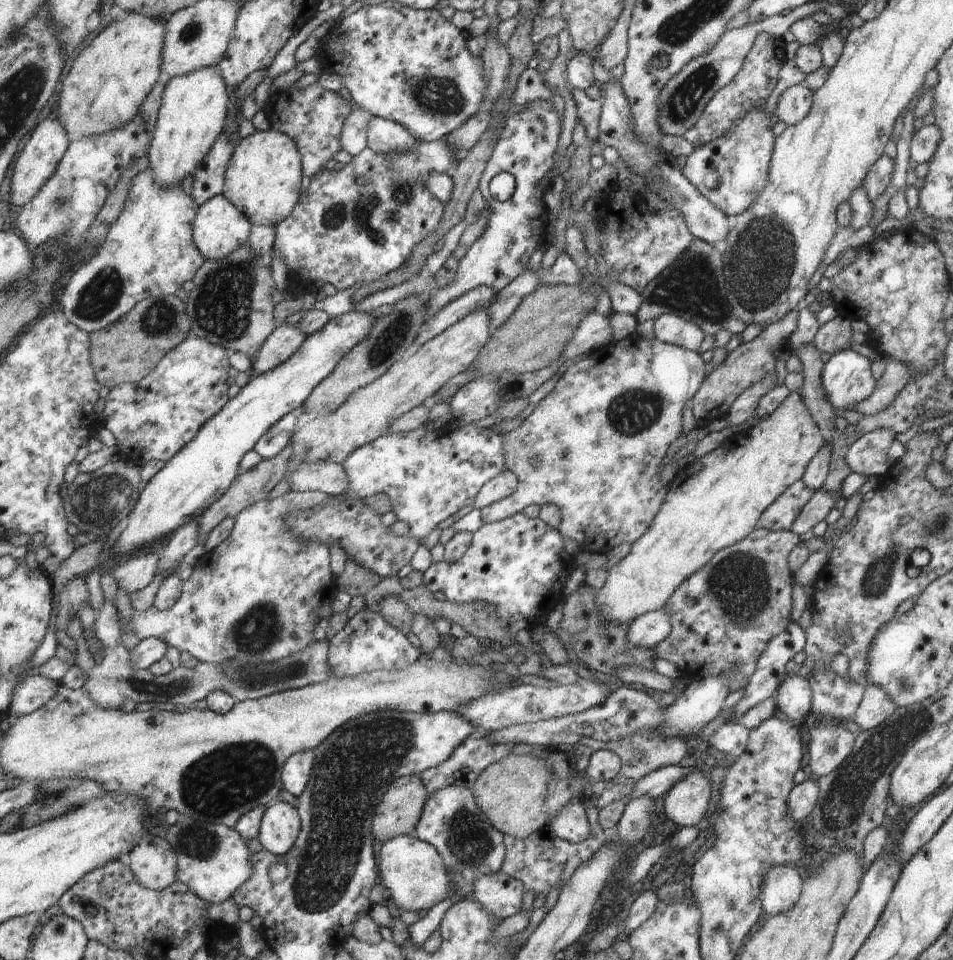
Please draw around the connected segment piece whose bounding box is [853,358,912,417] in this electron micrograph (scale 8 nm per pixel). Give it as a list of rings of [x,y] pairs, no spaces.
[[[890,358],[884,374],[876,381],[874,392],[866,397],[866,400],[858,403],[853,410],[862,413],[864,417],[886,411],[911,378],[912,374],[904,363]]]

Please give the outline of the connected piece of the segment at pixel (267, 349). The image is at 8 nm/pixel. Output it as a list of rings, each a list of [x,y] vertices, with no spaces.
[[[278,324],[257,352],[250,372],[251,377],[259,377],[284,364],[298,352],[304,340],[306,336],[296,325]]]

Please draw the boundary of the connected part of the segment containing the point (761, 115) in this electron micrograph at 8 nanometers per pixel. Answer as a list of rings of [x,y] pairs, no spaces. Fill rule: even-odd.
[[[764,107],[745,113],[725,135],[706,143],[704,148],[694,148],[681,169],[688,182],[725,215],[742,214],[769,182],[775,118],[767,115]]]

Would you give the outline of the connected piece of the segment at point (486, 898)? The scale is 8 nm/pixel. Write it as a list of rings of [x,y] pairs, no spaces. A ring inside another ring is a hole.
[[[500,870],[475,881],[470,897],[479,900],[488,912],[503,920],[521,911],[524,894],[522,883]]]

